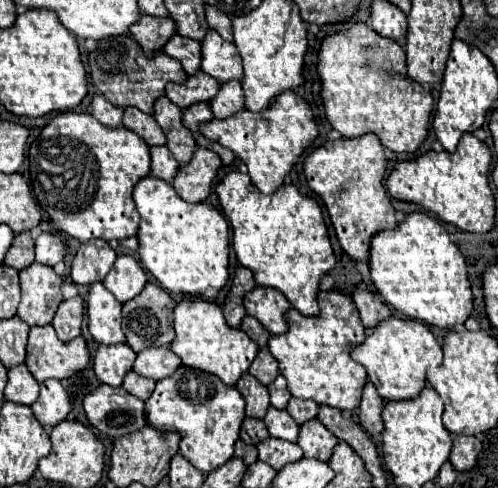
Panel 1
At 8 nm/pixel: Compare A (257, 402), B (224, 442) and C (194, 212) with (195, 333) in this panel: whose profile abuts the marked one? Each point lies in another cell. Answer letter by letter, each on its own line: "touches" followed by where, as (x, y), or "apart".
A: touches (239, 377)
B: touches (208, 372)
C: touches (192, 296)

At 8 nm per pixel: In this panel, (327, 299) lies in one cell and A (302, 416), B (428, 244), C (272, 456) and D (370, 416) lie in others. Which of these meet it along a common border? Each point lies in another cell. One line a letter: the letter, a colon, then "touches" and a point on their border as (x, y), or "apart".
A: touches (306, 398)
B: apart
C: apart
D: touches (361, 393)

